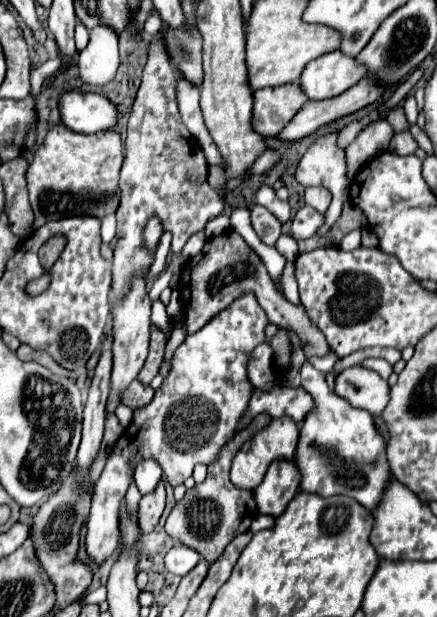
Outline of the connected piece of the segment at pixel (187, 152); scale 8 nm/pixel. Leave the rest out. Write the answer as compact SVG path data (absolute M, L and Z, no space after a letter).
M158 40L150 46L148 64L128 120L126 158L120 172L122 198L116 212L118 242L112 260L112 302L120 302L128 294L132 280L154 262L154 252L144 244L144 224L148 224L148 216L160 216L164 232L172 234L170 256L174 256L180 254L192 234L204 230L206 222L222 212L224 202L208 186L206 174L208 162L204 152L180 120L176 104L176 74L168 62L162 40Z

